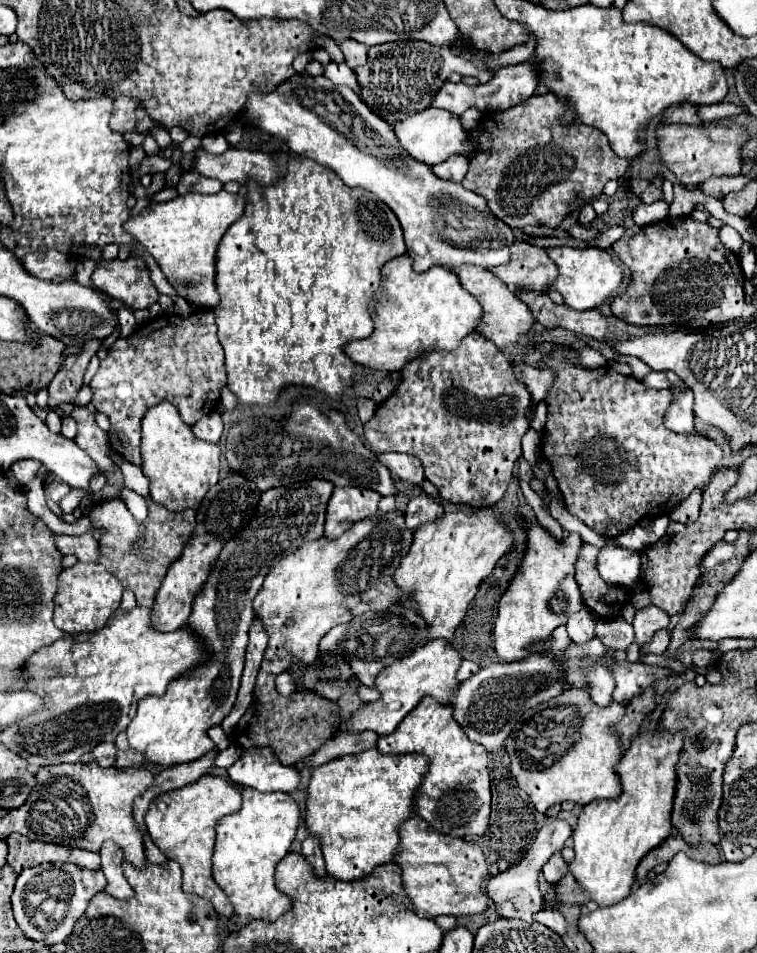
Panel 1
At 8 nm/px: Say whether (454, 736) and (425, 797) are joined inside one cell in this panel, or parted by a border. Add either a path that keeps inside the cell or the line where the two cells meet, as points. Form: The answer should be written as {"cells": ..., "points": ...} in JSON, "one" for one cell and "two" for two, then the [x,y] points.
{"cells":"one","points":[[442,758],[432,777],[427,782],[423,796]]}

